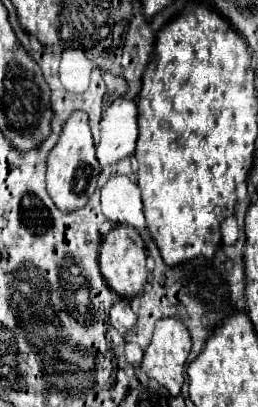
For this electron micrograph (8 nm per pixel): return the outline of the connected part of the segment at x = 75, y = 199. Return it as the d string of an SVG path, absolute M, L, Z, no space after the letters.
M75 111L63 123L59 141L55 143L55 147L47 157L47 191L61 211L75 211L83 207L87 199L93 195L97 187L97 177L99 177L99 163L95 157L95 143L91 137L89 121L85 111Z

